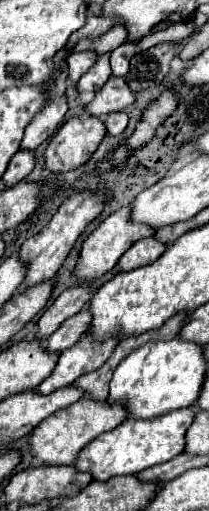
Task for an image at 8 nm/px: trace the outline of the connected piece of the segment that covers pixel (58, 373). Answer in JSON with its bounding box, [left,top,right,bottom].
[38,333,118,393]

